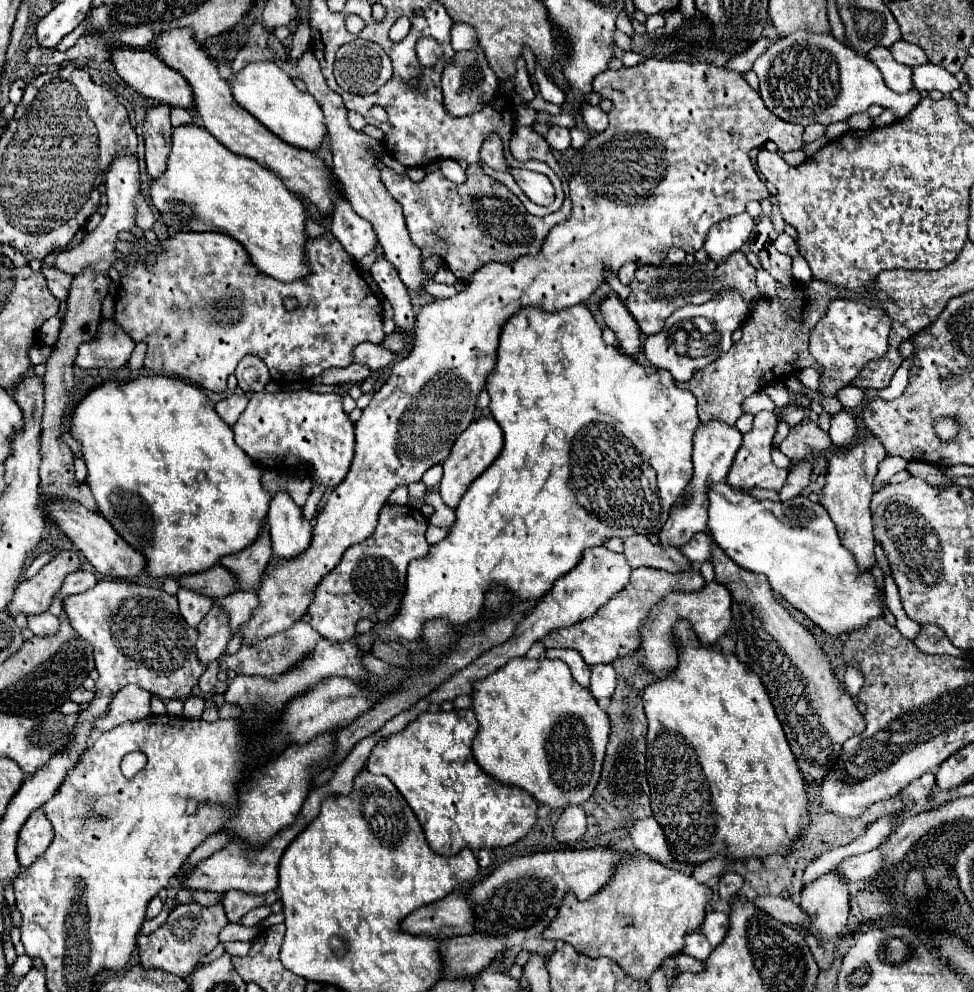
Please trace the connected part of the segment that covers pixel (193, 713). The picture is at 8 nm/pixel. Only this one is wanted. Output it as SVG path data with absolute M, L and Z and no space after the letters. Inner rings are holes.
M193 694L193 696L189 696L189 698L183 702L181 718L201 718L203 708L205 708L205 700L203 700L201 696Z

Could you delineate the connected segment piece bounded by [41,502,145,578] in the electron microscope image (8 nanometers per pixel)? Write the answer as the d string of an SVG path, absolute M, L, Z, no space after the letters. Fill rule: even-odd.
M49 502L49 504L43 504L41 508L47 510L49 516L53 516L53 520L59 524L63 534L73 542L77 550L83 552L83 556L101 574L113 576L113 578L137 578L145 574L145 556L139 550L131 548L123 538L119 538L115 528L101 514L87 510L77 502Z

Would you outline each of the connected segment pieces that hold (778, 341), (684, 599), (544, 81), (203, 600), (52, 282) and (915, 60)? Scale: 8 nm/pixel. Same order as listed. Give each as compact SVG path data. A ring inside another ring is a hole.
M813 280L811 284L795 284L793 288L787 288L779 284L779 296L777 298L761 298L757 306L749 312L747 322L743 324L743 338L731 346L729 352L719 356L719 360L711 362L707 368L697 372L687 384L675 382L675 386L685 388L695 394L699 400L699 418L701 424L709 424L711 420L725 422L727 426L735 426L735 422L745 414L743 402L757 390L761 390L765 384L783 378L787 374L797 374L801 368L813 366L819 374L823 368L815 364L815 358L809 352L809 334L811 328L823 318L823 312L827 312L827 304L831 304L833 298L857 298L853 292L843 290L839 286L831 286L819 280ZM779 300L791 302L791 308L787 312L781 310Z
M713 580L697 592L671 592L669 596L665 596L651 610L647 624L641 628L641 638L643 638L641 650L643 650L643 664L647 670L651 670L651 672L667 670L669 672L675 668L677 650L675 650L671 626L681 618L687 618L691 622L697 638L703 644L715 644L731 626L731 592L727 592L727 588L723 588L723 584Z
M535 58L535 80L537 80L537 86L539 86L539 94L547 100L547 102L551 102L551 104L563 104L565 102L565 94L553 84L553 80L545 74L545 70L541 68L541 64L539 64L539 60Z
M181 588L177 592L177 598L179 598L179 610L187 620L187 624L191 626L197 626L213 606L213 600L209 596L201 596L199 592L189 588Z
M45 266L45 268L41 268L41 274L45 276L51 294L53 294L57 300L61 300L61 302L67 300L67 292L69 292L69 286L71 286L73 276L71 276L71 274L65 274L65 272L59 272L55 266Z
M905 40L895 42L889 50L891 50L891 54L893 54L893 58L895 58L897 62L907 64L907 66L911 66L911 68L929 62L927 56L925 56L925 52L923 52L921 48L917 48L915 44L909 44L909 42L905 42Z

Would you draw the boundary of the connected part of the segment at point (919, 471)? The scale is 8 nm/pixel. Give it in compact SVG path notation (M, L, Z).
M911 460L907 464L907 470L913 476L923 478L931 486L941 486L943 488L943 486L949 486L951 484L951 478L945 476L937 464L927 464L927 462L921 462L921 460Z

